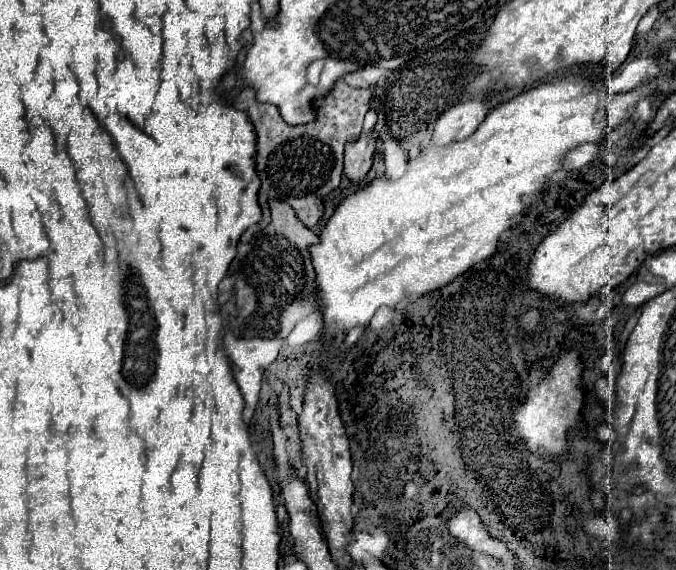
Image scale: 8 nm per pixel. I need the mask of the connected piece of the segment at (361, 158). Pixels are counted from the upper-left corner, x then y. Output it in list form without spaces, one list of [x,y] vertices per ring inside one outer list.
[[[361,133],[353,141],[345,143],[345,175],[353,181],[363,181],[371,169],[375,153],[375,137],[371,133]]]

